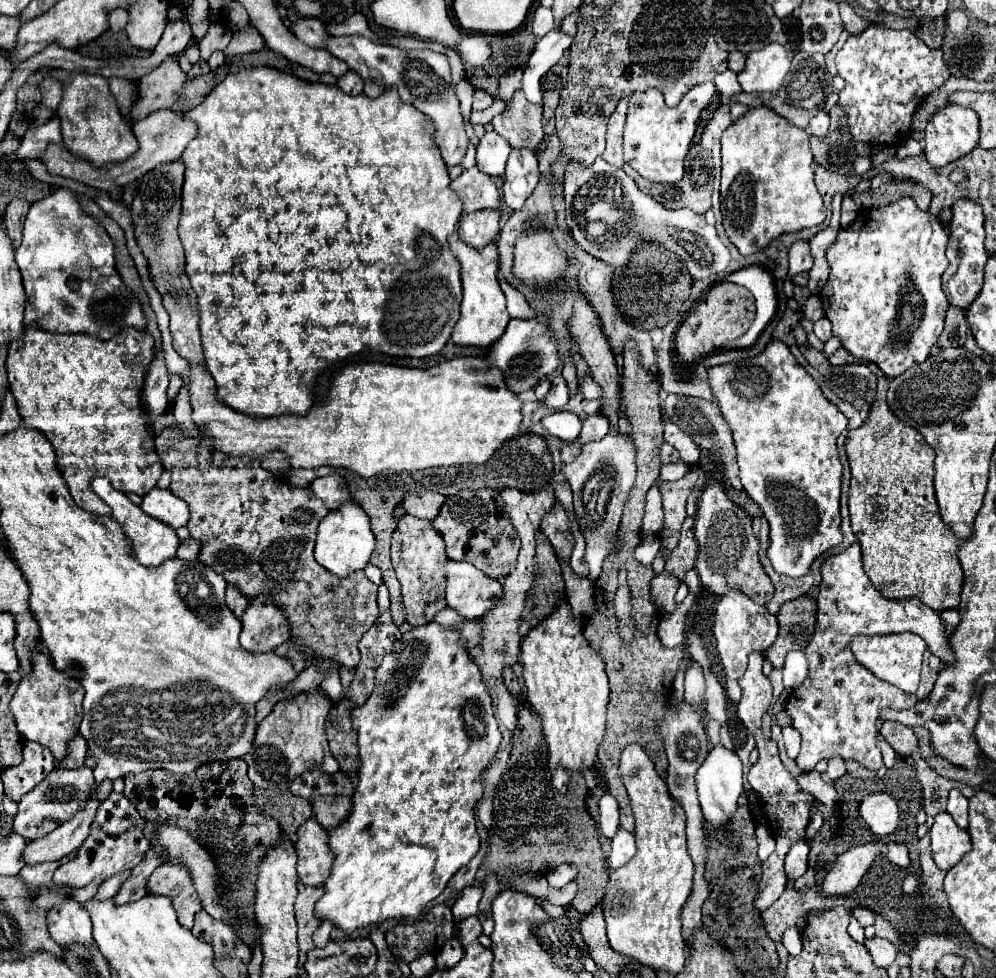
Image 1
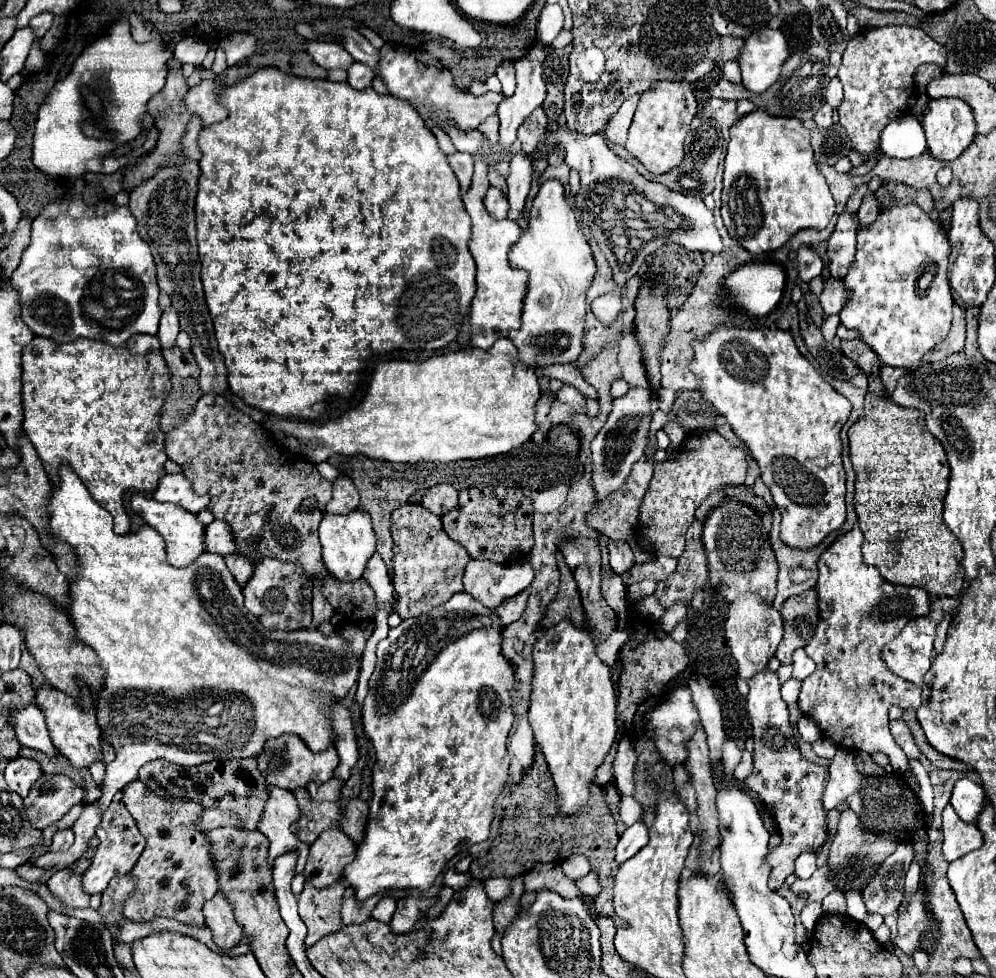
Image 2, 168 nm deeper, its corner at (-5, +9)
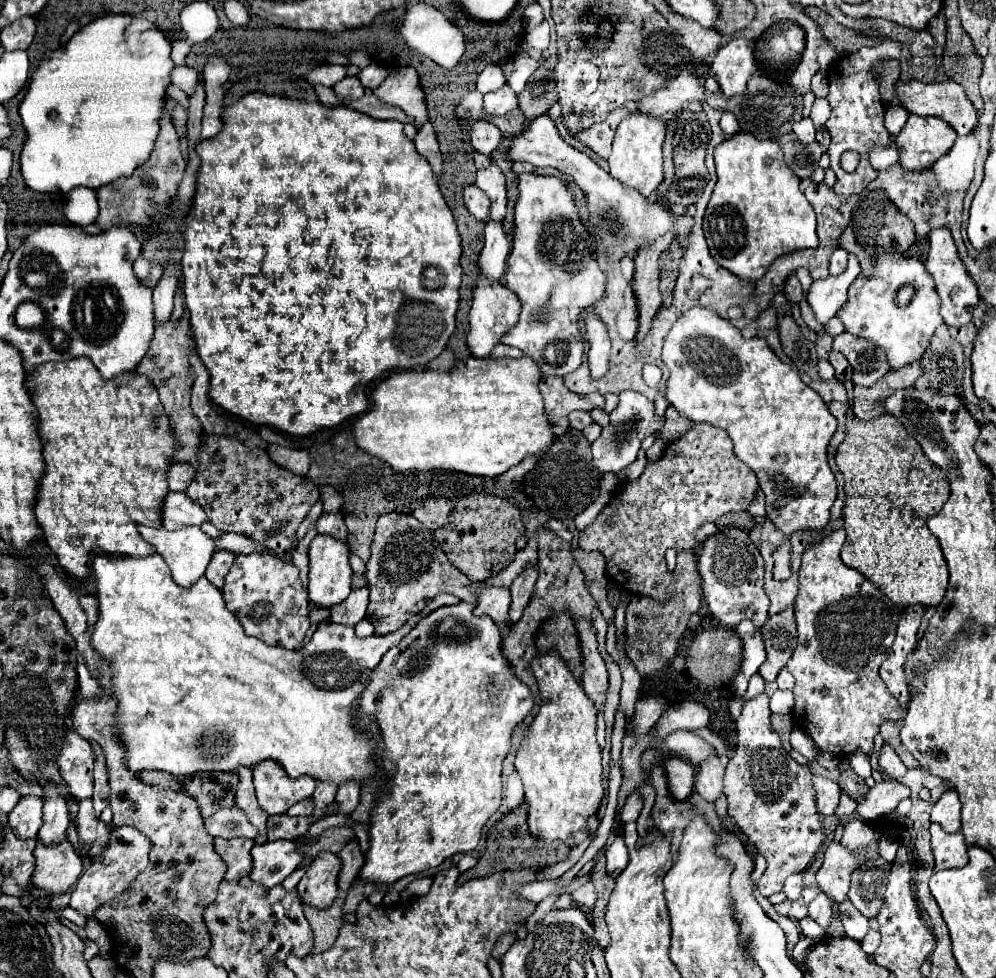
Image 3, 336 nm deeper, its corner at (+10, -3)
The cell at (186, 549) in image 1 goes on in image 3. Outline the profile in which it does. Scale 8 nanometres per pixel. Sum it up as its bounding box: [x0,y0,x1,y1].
[214,532,264,554]

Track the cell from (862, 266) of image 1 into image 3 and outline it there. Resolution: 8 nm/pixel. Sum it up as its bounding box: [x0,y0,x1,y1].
[836,250,944,370]

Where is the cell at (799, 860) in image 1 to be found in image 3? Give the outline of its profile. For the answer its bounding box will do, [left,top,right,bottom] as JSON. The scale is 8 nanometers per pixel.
[784,874,802,900]

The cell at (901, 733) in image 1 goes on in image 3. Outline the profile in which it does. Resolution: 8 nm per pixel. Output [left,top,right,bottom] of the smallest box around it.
[878,744,906,778]

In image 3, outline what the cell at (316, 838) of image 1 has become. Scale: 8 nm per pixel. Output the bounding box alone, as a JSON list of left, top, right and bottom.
[296,852,340,908]

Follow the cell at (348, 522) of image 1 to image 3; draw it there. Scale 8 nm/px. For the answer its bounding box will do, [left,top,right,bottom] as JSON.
[308,534,352,608]

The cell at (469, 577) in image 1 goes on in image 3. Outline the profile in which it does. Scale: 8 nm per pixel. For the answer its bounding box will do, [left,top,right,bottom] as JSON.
[476,586,510,626]

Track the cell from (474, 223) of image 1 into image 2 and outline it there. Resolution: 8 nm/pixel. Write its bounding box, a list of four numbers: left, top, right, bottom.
[485,188,509,218]

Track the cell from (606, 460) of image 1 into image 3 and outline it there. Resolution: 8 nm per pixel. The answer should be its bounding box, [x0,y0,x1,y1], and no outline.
[590,390,664,476]

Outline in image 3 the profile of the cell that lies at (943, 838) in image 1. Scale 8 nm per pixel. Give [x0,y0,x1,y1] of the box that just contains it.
[930,822,968,870]

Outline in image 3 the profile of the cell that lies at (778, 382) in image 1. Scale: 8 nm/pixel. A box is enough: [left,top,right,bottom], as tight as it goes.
[662,306,836,536]

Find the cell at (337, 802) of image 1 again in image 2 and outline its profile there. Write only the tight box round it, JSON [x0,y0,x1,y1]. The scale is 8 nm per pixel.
[341,798,369,844]

